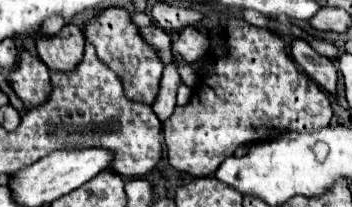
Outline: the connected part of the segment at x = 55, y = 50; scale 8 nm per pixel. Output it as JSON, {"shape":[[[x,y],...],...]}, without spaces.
{"shape":[[[66,24],[56,36],[44,38],[40,36],[40,30],[36,32],[36,50],[42,62],[52,72],[70,72],[76,70],[76,66],[82,60],[84,54],[84,32],[76,24]]]}

